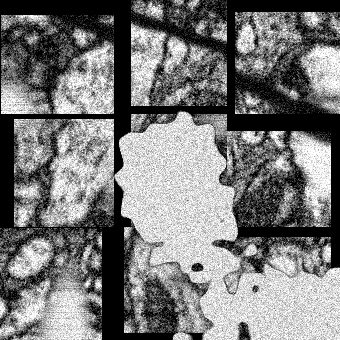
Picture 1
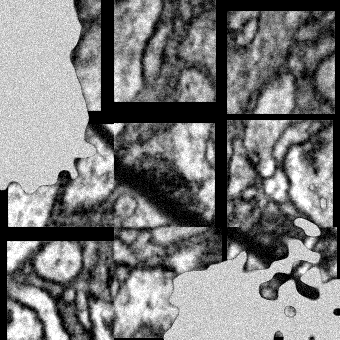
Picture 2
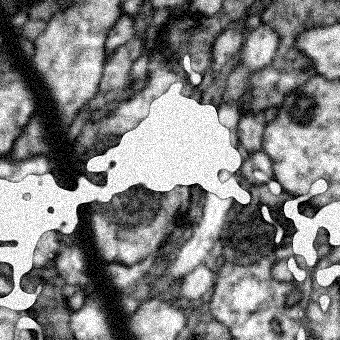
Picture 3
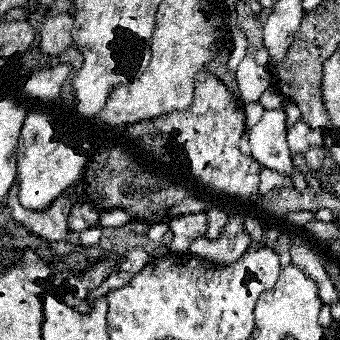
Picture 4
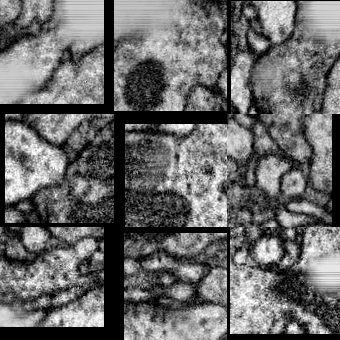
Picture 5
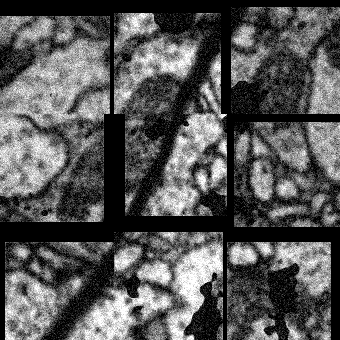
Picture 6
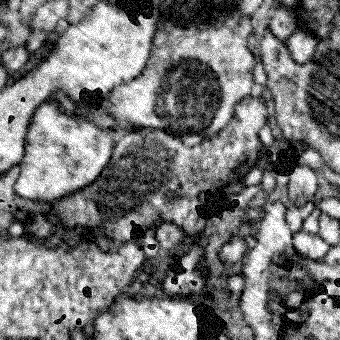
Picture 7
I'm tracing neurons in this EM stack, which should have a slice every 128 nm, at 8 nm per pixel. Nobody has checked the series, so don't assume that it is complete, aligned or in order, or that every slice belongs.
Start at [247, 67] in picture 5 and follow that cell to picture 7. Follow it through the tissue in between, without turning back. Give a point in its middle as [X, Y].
[283, 24]

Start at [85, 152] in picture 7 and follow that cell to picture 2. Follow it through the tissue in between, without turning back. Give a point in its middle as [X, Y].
[14, 220]

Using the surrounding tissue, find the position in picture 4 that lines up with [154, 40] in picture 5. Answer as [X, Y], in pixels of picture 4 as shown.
[162, 46]

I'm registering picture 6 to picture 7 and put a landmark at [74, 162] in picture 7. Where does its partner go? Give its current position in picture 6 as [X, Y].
[41, 162]

